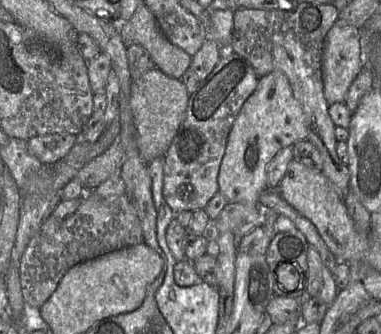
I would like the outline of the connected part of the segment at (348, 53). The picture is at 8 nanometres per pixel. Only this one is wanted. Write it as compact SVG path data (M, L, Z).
M337 19L324 41L321 68L327 103L344 103L350 85L364 68L360 30Z

